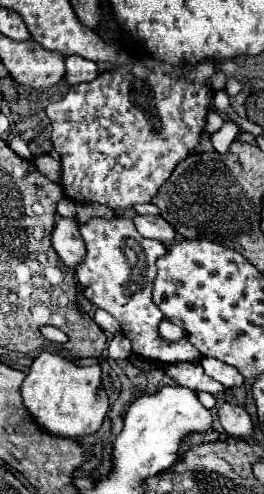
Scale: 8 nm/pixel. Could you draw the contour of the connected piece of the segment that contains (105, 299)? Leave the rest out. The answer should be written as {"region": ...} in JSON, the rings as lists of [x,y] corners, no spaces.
{"region":[[[89,220],[81,226],[81,236],[87,246],[87,256],[77,268],[77,278],[83,286],[83,296],[97,308],[103,308],[121,324],[123,334],[133,344],[133,354],[151,362],[175,364],[175,362],[201,362],[203,354],[195,350],[189,338],[167,342],[159,336],[159,322],[163,312],[153,302],[153,282],[157,274],[157,258],[167,254],[167,246],[155,240],[143,238],[131,220]]]}

